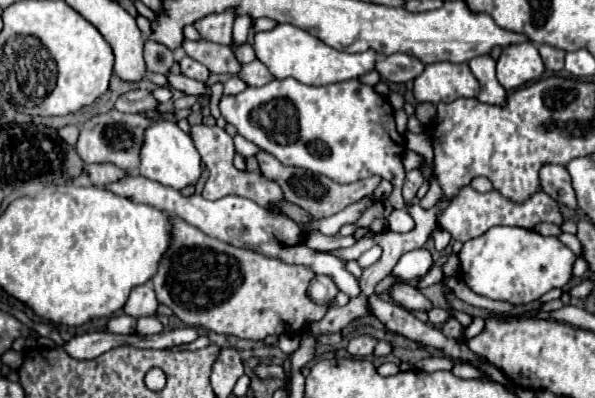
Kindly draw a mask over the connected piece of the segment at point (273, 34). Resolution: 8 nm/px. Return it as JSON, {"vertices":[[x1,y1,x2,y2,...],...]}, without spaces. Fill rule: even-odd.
{"vertices":[[276,24,268,32,256,32,254,36,254,52,256,58,272,72,274,78,296,78,302,84,310,86,326,86,350,78,358,78,362,72,374,70,376,64,376,52,366,50,358,54,348,54,334,50,326,46,322,40,314,38,302,28,296,28,292,24]]}

